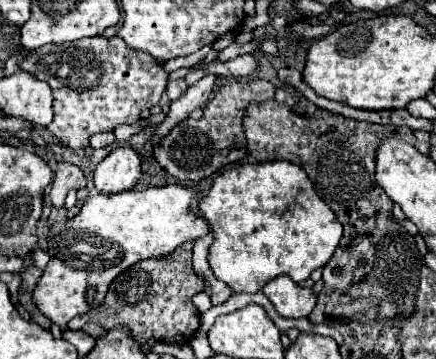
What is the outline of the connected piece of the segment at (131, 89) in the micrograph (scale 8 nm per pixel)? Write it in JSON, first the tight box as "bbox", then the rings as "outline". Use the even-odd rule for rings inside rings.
{"bbox":[19,38,167,150],"outline":[[[83,38],[75,42],[65,42],[65,44],[47,44],[37,50],[31,50],[29,58],[19,64],[21,70],[27,70],[35,74],[37,78],[49,82],[53,90],[53,110],[55,110],[55,120],[47,126],[65,146],[71,146],[75,150],[89,146],[89,138],[95,132],[107,132],[113,130],[119,124],[133,124],[137,122],[143,110],[153,108],[159,100],[161,94],[167,86],[167,72],[159,66],[159,62],[145,52],[129,48],[123,40],[115,38]]]}

